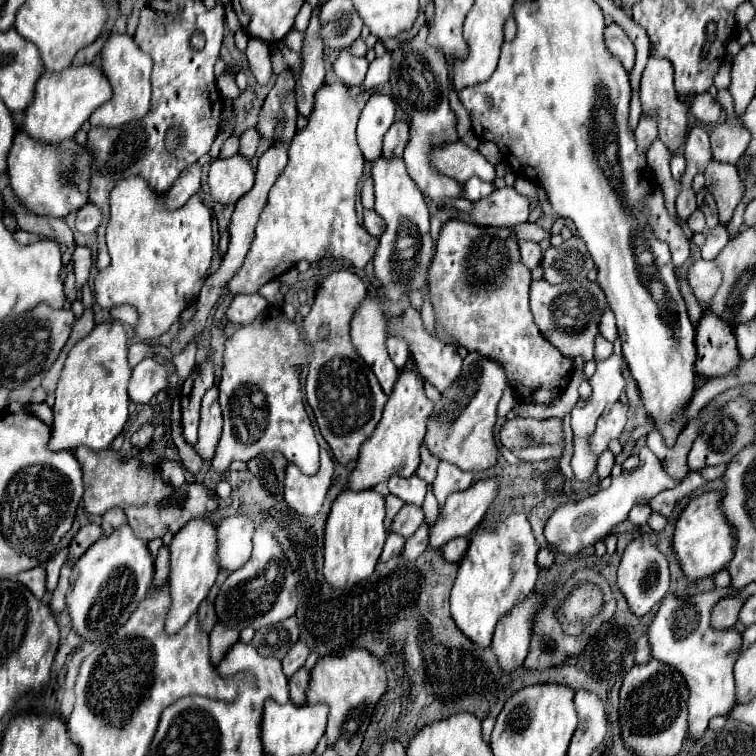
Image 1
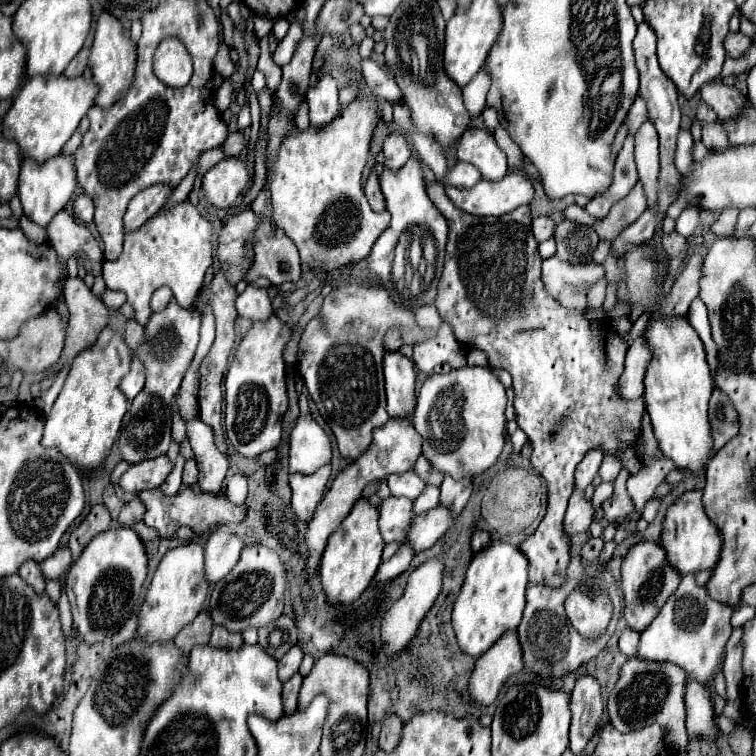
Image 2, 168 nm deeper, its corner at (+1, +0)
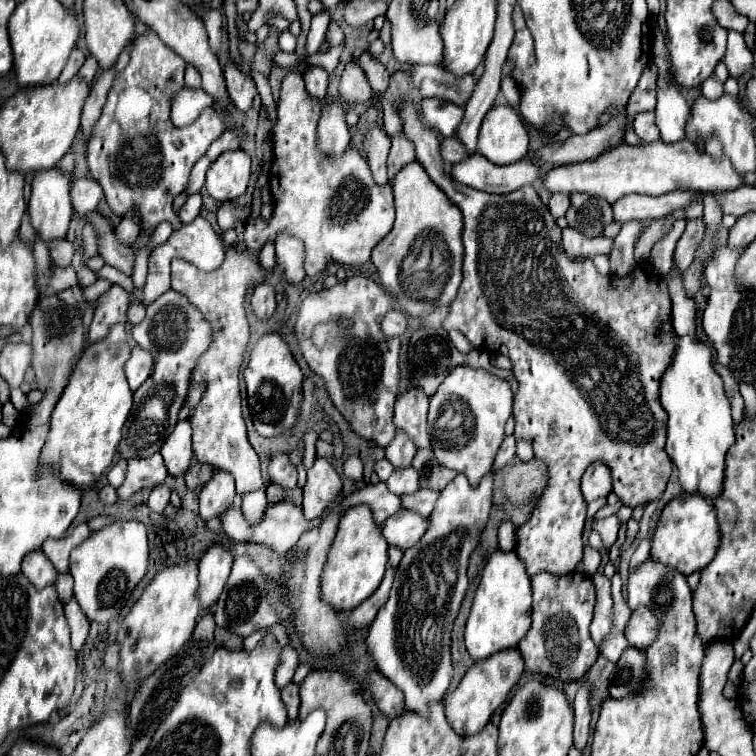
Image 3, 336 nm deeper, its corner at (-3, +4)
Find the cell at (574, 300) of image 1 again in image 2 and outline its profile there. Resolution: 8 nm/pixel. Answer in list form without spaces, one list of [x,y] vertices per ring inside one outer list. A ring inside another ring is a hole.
[[[551,257],[543,261],[541,277],[547,295],[561,301],[565,309],[587,311],[587,293],[603,279],[603,265],[571,265],[559,257]]]

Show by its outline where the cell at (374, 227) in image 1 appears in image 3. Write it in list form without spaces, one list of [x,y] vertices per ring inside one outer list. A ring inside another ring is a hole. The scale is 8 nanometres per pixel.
[[[373,123],[363,139],[365,151],[367,151],[367,159],[369,159],[369,167],[373,171],[373,179],[377,185],[385,185],[387,183],[387,153],[391,149],[391,137],[387,135],[387,131],[379,125]]]

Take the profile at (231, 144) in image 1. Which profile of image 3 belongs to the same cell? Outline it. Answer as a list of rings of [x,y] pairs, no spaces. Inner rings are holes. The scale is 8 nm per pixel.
[[[201,157],[201,159],[195,163],[195,167],[193,167],[193,171],[191,171],[191,179],[189,179],[187,189],[185,189],[187,195],[189,195],[189,193],[197,193],[197,191],[203,187],[209,165],[211,165],[211,161],[209,161],[207,157]]]

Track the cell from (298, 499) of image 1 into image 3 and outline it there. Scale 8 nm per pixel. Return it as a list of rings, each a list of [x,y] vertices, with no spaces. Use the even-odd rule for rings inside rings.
[[[317,459],[307,471],[309,479],[303,487],[303,513],[307,519],[319,517],[343,493],[343,483],[327,459]]]

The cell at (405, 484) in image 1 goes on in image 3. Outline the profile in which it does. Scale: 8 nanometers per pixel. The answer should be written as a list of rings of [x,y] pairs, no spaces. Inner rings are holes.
[[[413,467],[407,469],[395,469],[391,473],[391,477],[387,479],[389,489],[395,495],[407,495],[407,493],[415,493],[419,489],[419,473]]]

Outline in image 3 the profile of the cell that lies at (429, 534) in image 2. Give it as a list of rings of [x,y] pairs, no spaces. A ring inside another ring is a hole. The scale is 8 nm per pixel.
[[[401,509],[399,513],[387,517],[387,521],[381,527],[381,535],[389,545],[395,545],[405,551],[423,537],[427,527],[429,527],[429,519],[423,519],[413,511]]]

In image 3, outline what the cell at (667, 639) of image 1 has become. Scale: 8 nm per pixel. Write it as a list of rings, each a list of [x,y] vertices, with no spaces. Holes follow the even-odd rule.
[[[637,607],[631,613],[631,619],[625,629],[625,637],[629,645],[637,649],[647,649],[657,637],[657,627],[659,627],[659,621],[653,617],[653,613],[645,607]]]

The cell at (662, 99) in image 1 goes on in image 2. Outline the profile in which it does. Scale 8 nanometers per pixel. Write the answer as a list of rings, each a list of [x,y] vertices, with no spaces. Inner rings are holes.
[[[637,97],[627,113],[627,121],[629,121],[629,131],[637,131],[641,123],[647,121],[647,105],[643,101],[643,97]]]

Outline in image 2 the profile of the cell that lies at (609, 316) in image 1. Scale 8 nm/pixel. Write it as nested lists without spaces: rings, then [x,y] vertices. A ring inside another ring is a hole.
[[[601,279],[599,283],[595,283],[591,287],[591,291],[587,293],[589,309],[601,309],[603,307],[603,301],[605,301],[605,279]]]

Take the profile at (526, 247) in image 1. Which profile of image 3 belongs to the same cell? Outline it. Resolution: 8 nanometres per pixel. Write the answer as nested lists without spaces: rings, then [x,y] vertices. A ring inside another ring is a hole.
[[[553,193],[549,199],[549,211],[555,219],[563,217],[569,209],[569,193]]]

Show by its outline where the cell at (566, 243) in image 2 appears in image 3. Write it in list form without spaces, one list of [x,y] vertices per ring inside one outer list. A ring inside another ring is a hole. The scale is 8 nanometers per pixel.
[[[573,193],[567,211],[567,223],[587,235],[597,235],[611,221],[611,203],[587,193]]]

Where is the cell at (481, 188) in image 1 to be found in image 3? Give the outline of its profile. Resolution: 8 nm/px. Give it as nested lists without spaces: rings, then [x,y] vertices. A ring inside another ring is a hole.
[[[453,135],[453,137],[445,137],[441,141],[441,157],[443,161],[449,161],[449,163],[459,163],[463,161],[465,157],[469,157],[465,145]]]

